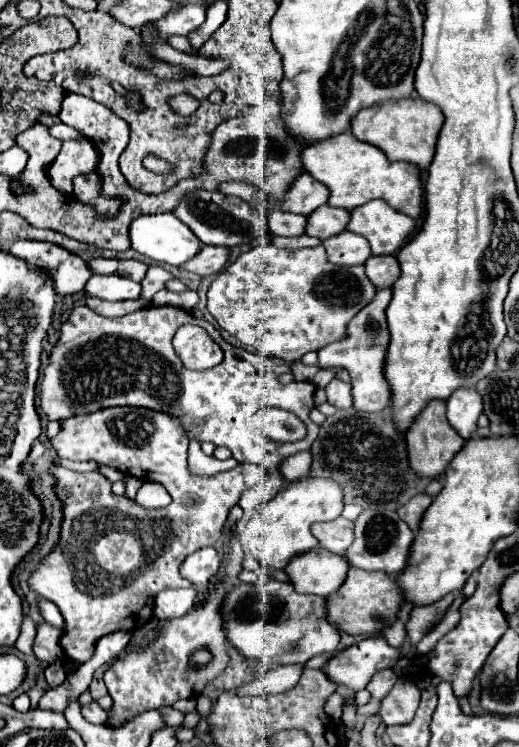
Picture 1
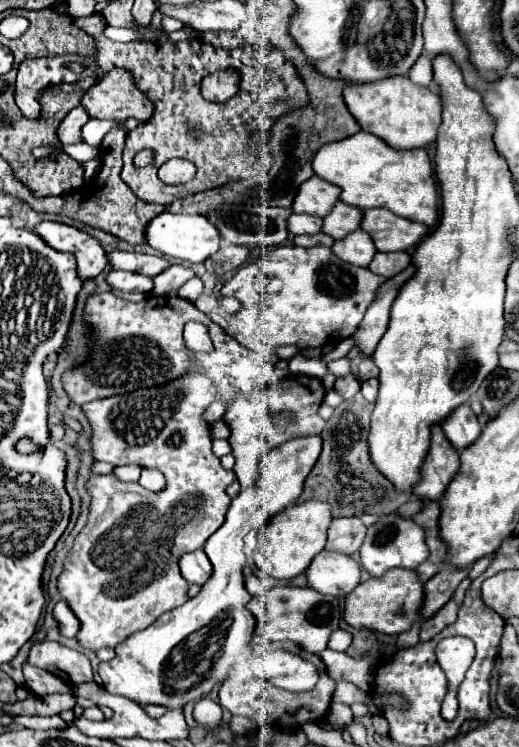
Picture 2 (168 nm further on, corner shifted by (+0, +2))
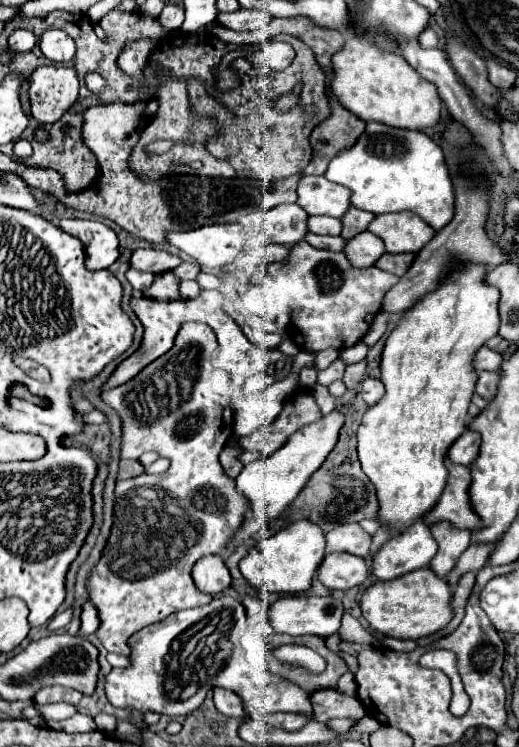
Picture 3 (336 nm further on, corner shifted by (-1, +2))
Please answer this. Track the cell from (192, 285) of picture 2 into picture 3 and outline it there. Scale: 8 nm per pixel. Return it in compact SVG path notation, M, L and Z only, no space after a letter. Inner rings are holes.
M205 271L199 273L197 283L201 285L201 289L217 289L217 287L221 287L221 279L219 279L217 275L213 275L213 273L205 273Z

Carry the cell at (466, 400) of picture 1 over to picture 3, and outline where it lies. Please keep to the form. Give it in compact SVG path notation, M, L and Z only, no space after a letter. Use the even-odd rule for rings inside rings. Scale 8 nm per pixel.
M465 431L457 443L451 445L449 449L449 459L457 465L463 465L463 467L471 467L473 461L477 459L479 455L479 445L481 445L481 435L475 433L475 431Z

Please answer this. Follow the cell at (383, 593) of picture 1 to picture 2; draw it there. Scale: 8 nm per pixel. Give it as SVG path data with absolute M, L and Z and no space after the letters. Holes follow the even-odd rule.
M390 569L382 577L370 577L346 595L344 601L344 621L354 629L372 629L386 635L398 635L418 619L418 609L422 603L422 583L414 571Z

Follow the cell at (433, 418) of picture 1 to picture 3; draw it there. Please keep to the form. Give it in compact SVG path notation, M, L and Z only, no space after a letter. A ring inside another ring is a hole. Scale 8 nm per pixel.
M445 459L449 467L447 487L443 491L443 499L435 505L435 511L423 519L425 525L435 525L441 521L449 521L455 529L467 531L481 531L483 523L481 517L473 511L469 501L469 485L471 485L471 471L465 467L455 467L449 459Z

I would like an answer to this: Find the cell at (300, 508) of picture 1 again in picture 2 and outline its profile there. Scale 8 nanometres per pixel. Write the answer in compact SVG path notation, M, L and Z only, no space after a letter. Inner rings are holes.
M308 499L304 503L288 505L270 519L258 539L258 549L254 551L256 567L274 579L292 579L306 571L312 559L324 549L326 529L332 521L332 507L320 499Z

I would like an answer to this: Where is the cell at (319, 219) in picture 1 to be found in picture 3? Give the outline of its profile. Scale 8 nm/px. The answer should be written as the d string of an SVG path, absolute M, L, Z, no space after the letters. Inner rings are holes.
M351 207L351 209L341 217L341 221L343 221L343 233L341 233L341 237L353 239L357 233L367 231L367 227L369 227L369 223L371 223L373 219L375 219L373 213Z

